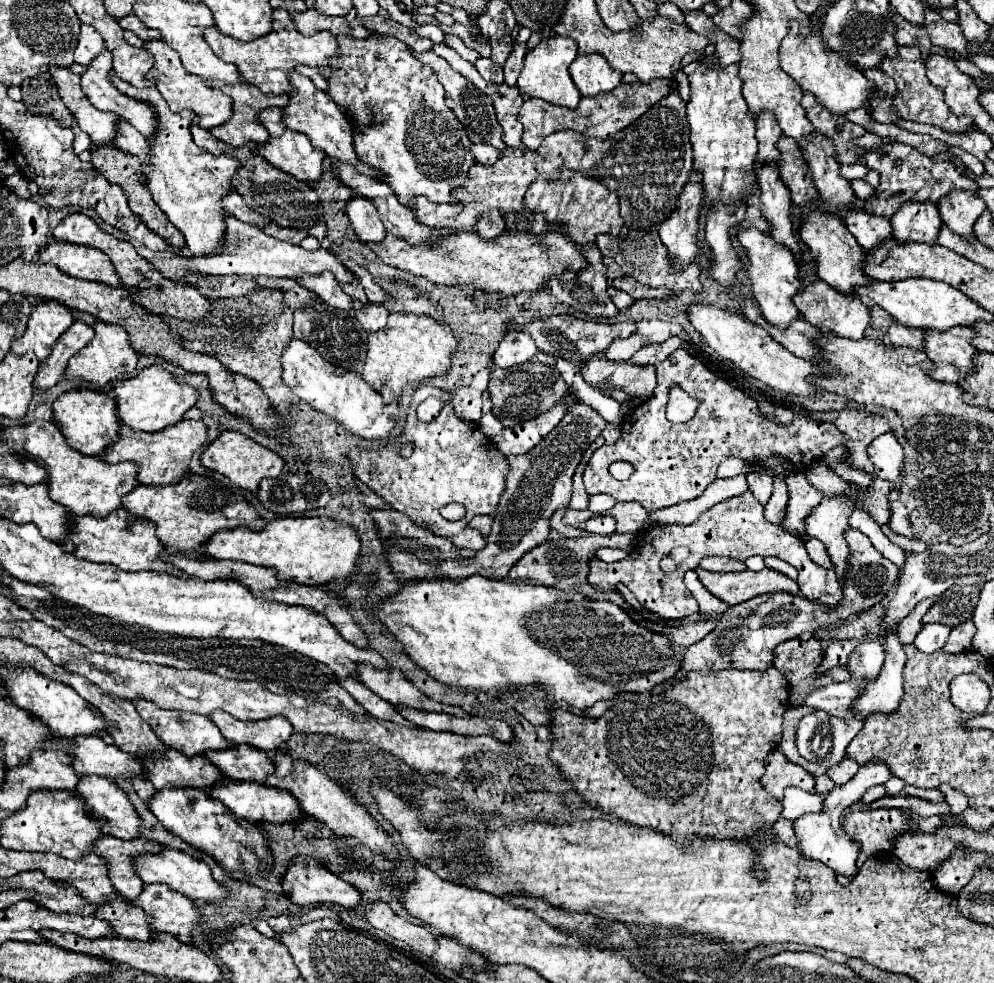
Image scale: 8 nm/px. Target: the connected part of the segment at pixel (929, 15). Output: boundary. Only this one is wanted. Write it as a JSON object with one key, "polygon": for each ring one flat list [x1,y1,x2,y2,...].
{"polygon":[[925,8,925,22,923,22,925,30,929,32,929,38,933,44,941,46,941,48,951,48,955,52,959,52,961,56,969,54,967,52,967,40,961,32,961,28,957,24,951,24,947,20,943,20,935,10]]}

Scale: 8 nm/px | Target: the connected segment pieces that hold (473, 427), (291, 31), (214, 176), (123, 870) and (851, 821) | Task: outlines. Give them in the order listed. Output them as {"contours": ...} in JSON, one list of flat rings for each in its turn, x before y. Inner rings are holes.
{"contours":[[[423,384,415,388,409,410,407,424,403,428,403,440,413,440,415,452,409,458,397,456,401,440,383,442,378,448,357,448,351,446,347,458,351,460,353,474,365,482,377,496,381,496,393,510,405,514,413,524,429,530,435,536,449,538,455,548,481,550,481,538,477,530,469,530,467,524,477,514,493,514,497,500,505,488,505,472,509,472,507,458,481,436,477,424,463,422,457,418,449,404,443,406,441,414,425,424,415,416,417,406,423,402],[449,504,463,504,467,514,457,520,445,520,439,510]],[[277,8,273,10,273,28,269,34,251,40,251,42,237,42,235,38,229,38,221,34,217,28,207,28,201,34,211,50,225,62,231,62,237,66,241,78,253,86,257,86,261,92,273,92,273,94,283,94,291,92,287,74,295,70,297,64,307,64,313,68,325,68,327,58,335,56,337,44,335,36,329,32,317,32,313,36,303,36,293,28,293,20,287,10]],[[115,70,109,72,109,82,123,92,125,96,131,96,133,100,145,102,153,108,157,126,153,138,149,138,149,158,141,164,141,170,147,178,147,188,157,202,157,206,167,214,167,218,173,222,177,230,185,236,185,244,191,250,193,256,205,256,207,252,219,252,223,244,223,216,227,212,221,208,223,196,232,192,231,178,237,172,237,160,229,154,211,154,199,146,193,144,189,124,193,120,193,112,179,110,171,112,161,94,155,88,135,88,121,80]],[[101,836,91,848,91,852,105,860,113,888,117,888,117,892,127,898,137,896,137,892,141,892,143,888,143,882,137,880,137,874,133,874,133,868,129,868,129,860,133,858,133,852,141,852,145,844,155,844,155,840,139,838,127,842,113,836]],[[881,808,876,810,857,810,843,818,843,830,851,840,859,844,857,870,873,854,889,854,893,848,893,836,897,832,915,830,904,810]]]}

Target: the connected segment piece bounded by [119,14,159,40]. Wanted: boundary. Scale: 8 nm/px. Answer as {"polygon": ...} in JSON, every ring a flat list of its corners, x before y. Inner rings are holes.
{"polygon":[[129,14,129,16,125,16,125,18,121,18,119,20,119,24,121,24,121,28,125,28,125,30,131,30,131,32,135,32,141,40,151,40,151,38,159,38,159,32,157,30,151,30,151,28,147,28,135,14]]}

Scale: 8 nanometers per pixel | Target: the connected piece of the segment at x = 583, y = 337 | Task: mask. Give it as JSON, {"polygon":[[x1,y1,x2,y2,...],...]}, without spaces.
{"polygon":[[559,314,559,316,549,316,547,320,541,318,541,320,527,322,523,326,523,330,527,334,531,334,537,348,543,350,545,354,551,354,557,358,567,358,569,362,575,362,577,366,581,366,589,356,595,356,595,354,607,350,615,338,627,338,629,334,633,334,635,322,627,320,627,322,609,324,609,322,597,322,597,320,581,320,571,314,567,314,567,316]]}

